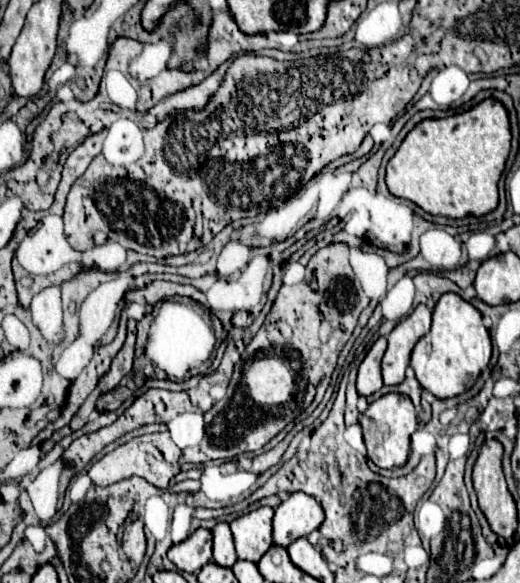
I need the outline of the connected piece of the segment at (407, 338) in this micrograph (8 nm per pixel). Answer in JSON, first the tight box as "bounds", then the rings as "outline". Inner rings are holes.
{"bounds":[382,304,430,386],"outline":[[[418,304],[414,312],[396,324],[388,334],[388,350],[382,358],[382,378],[384,384],[396,386],[404,382],[406,368],[410,362],[410,352],[414,344],[430,330],[430,310],[424,304]]]}

